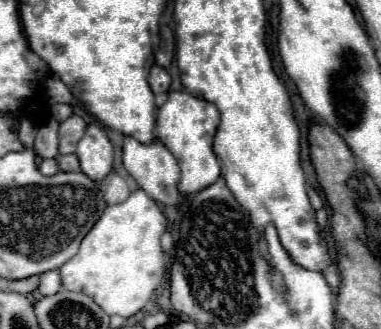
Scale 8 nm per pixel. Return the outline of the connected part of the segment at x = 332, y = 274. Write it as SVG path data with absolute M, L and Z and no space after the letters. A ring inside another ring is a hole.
M332 262L331 265L326 267L326 269L323 271L323 275L327 281L327 283L332 288L334 294L337 294L339 291L339 270L337 269L336 263Z

